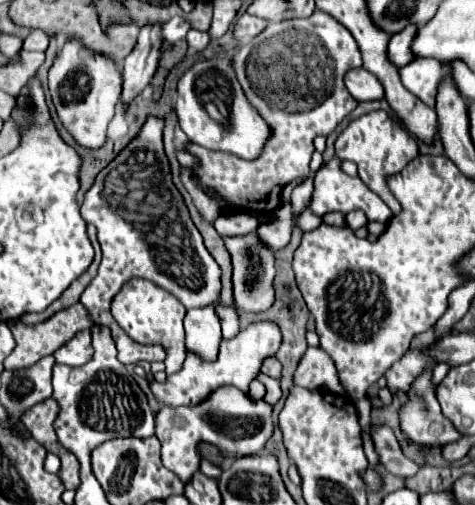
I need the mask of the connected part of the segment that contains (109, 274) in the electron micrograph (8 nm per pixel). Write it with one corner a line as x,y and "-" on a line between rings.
148,117
140,135
98,173
80,207
82,219
98,229
98,241
102,247
98,275
84,289
80,303
92,315
94,323
110,327
118,359
124,365
164,359
164,349
160,345
140,345
132,341
110,313
110,303
126,279
150,279
172,293
188,309
206,307
220,299
220,267
206,251
202,235
194,227
182,195
170,179
168,159
162,147
162,127
164,121

